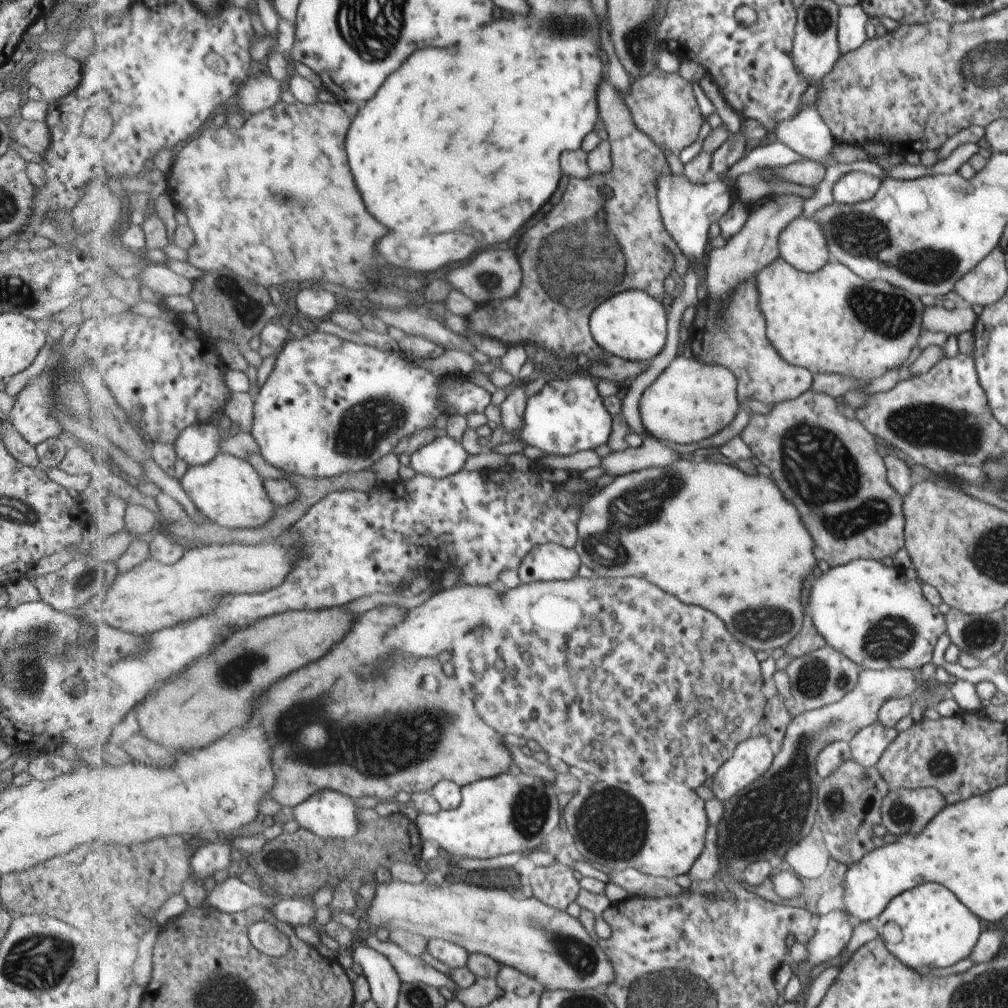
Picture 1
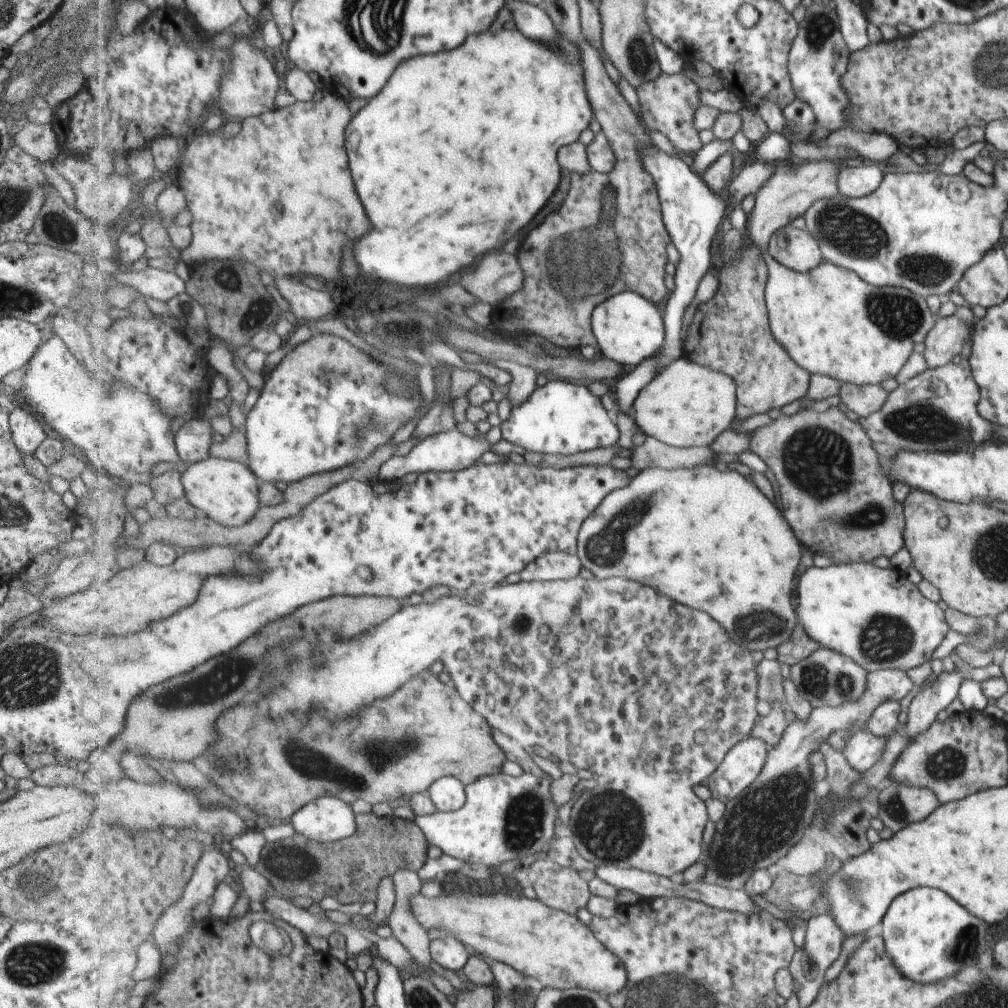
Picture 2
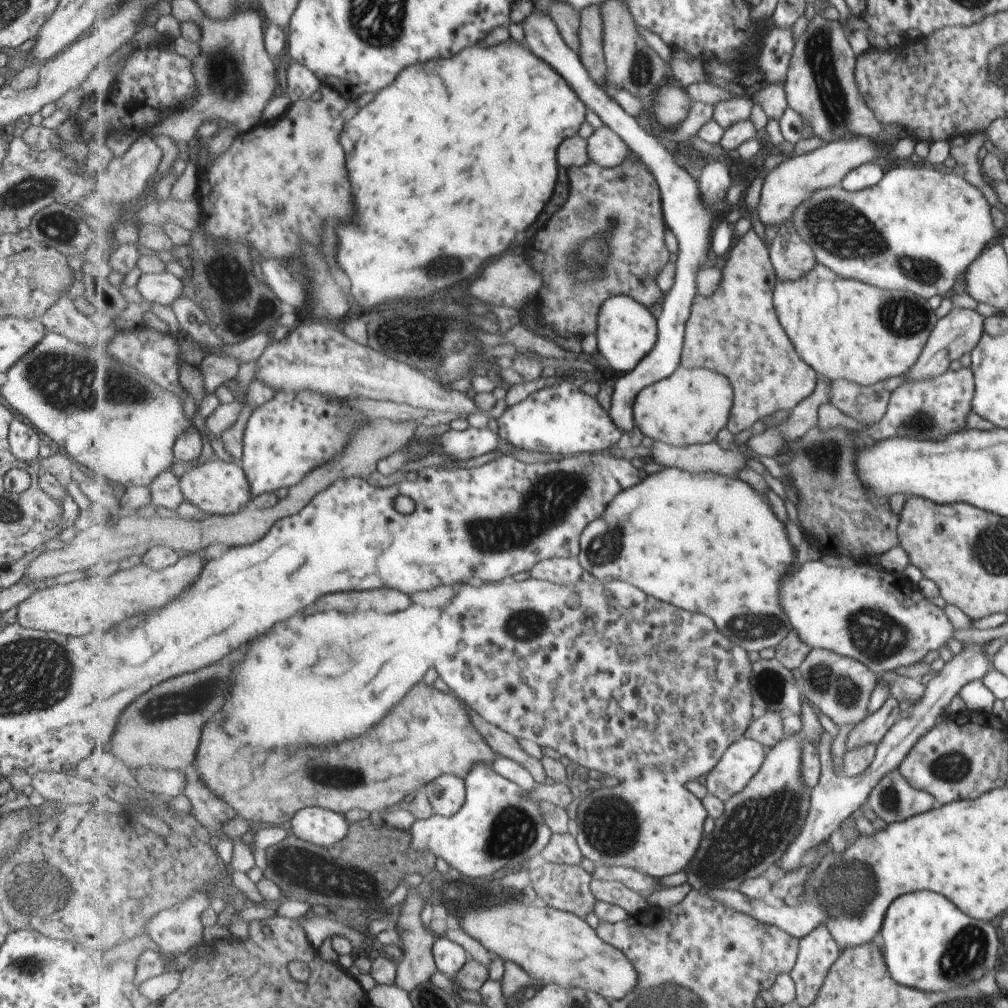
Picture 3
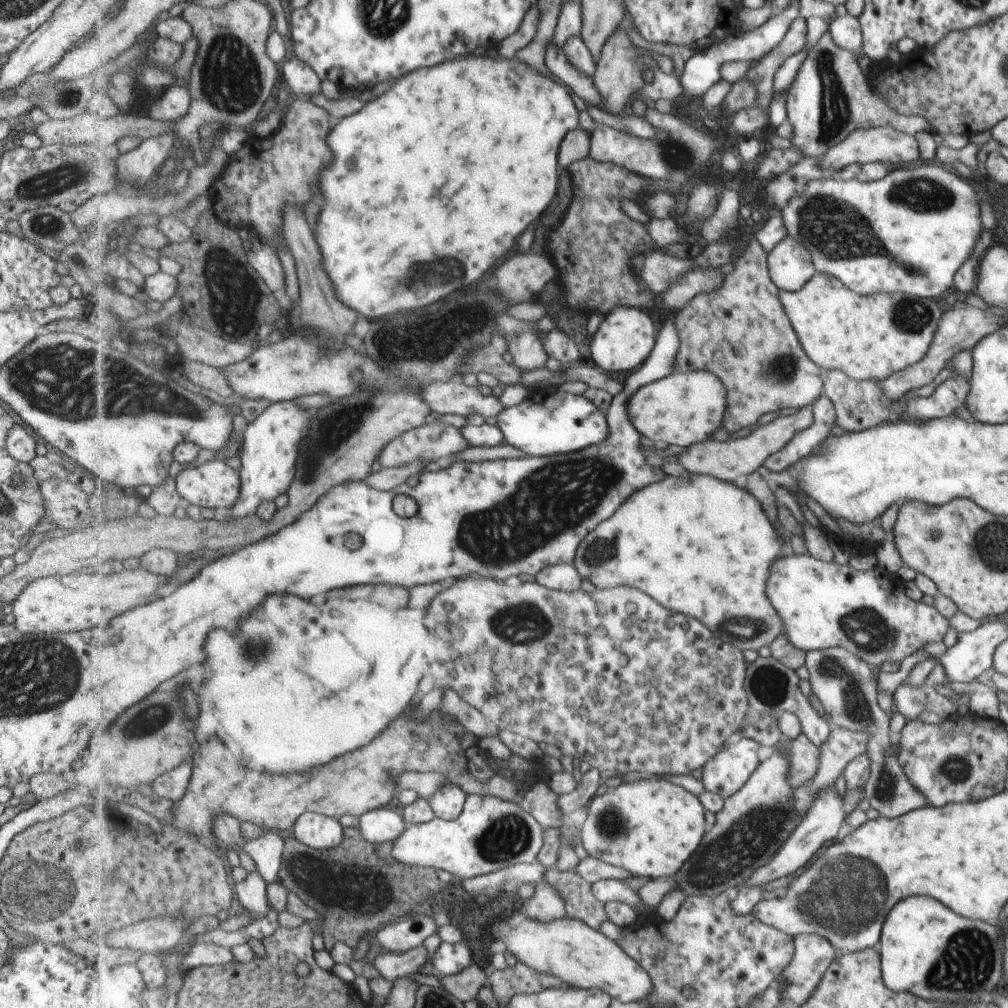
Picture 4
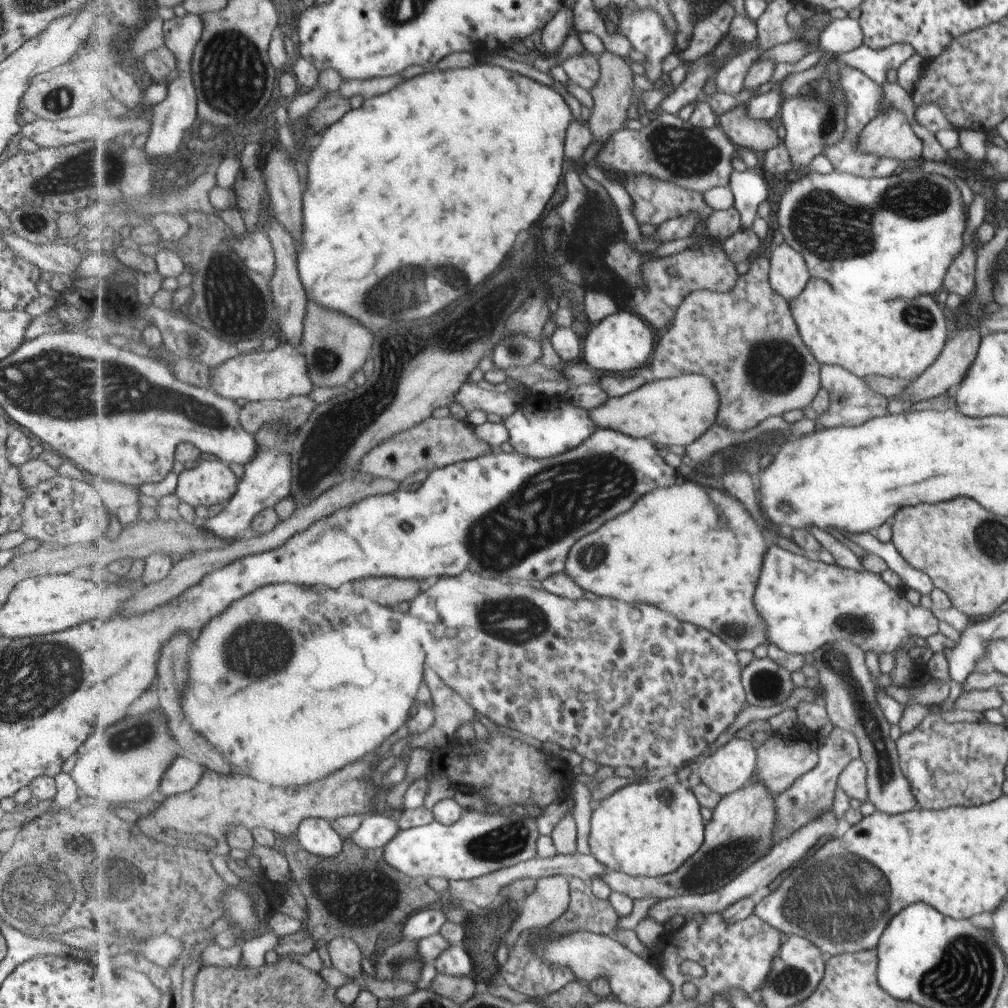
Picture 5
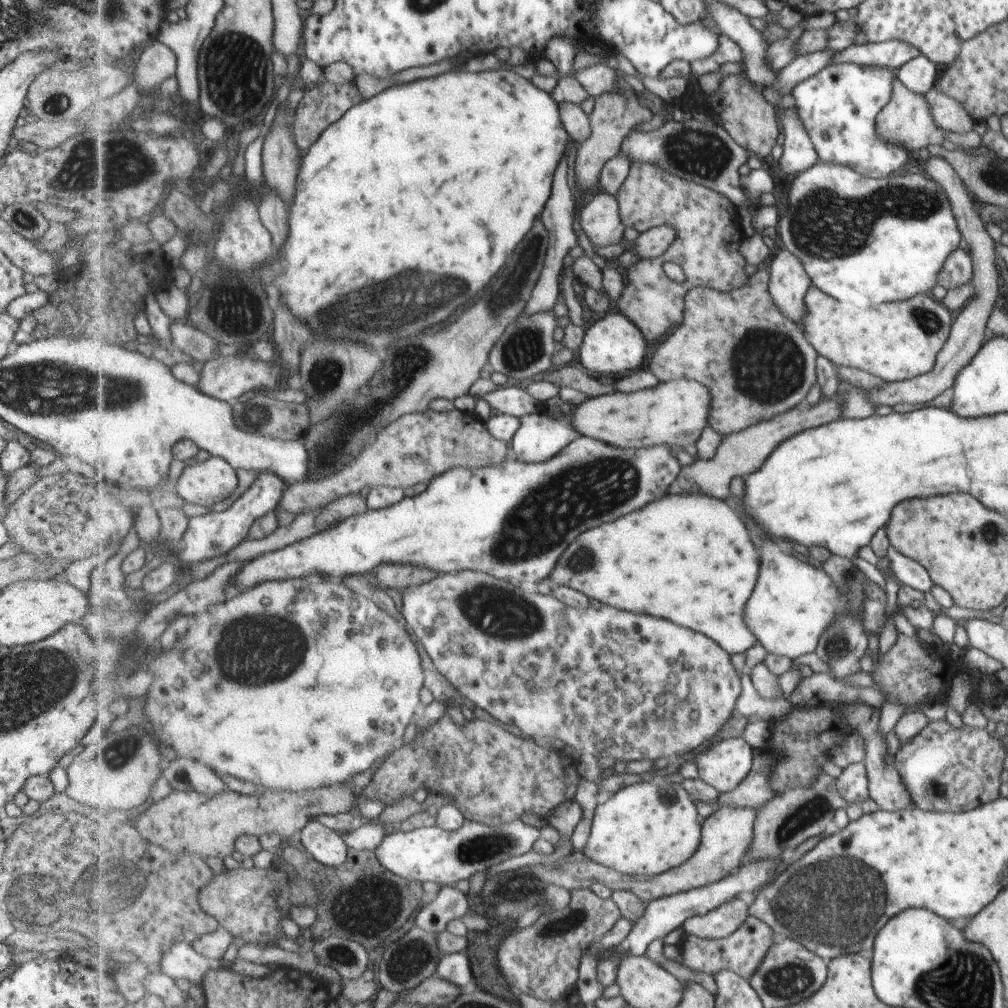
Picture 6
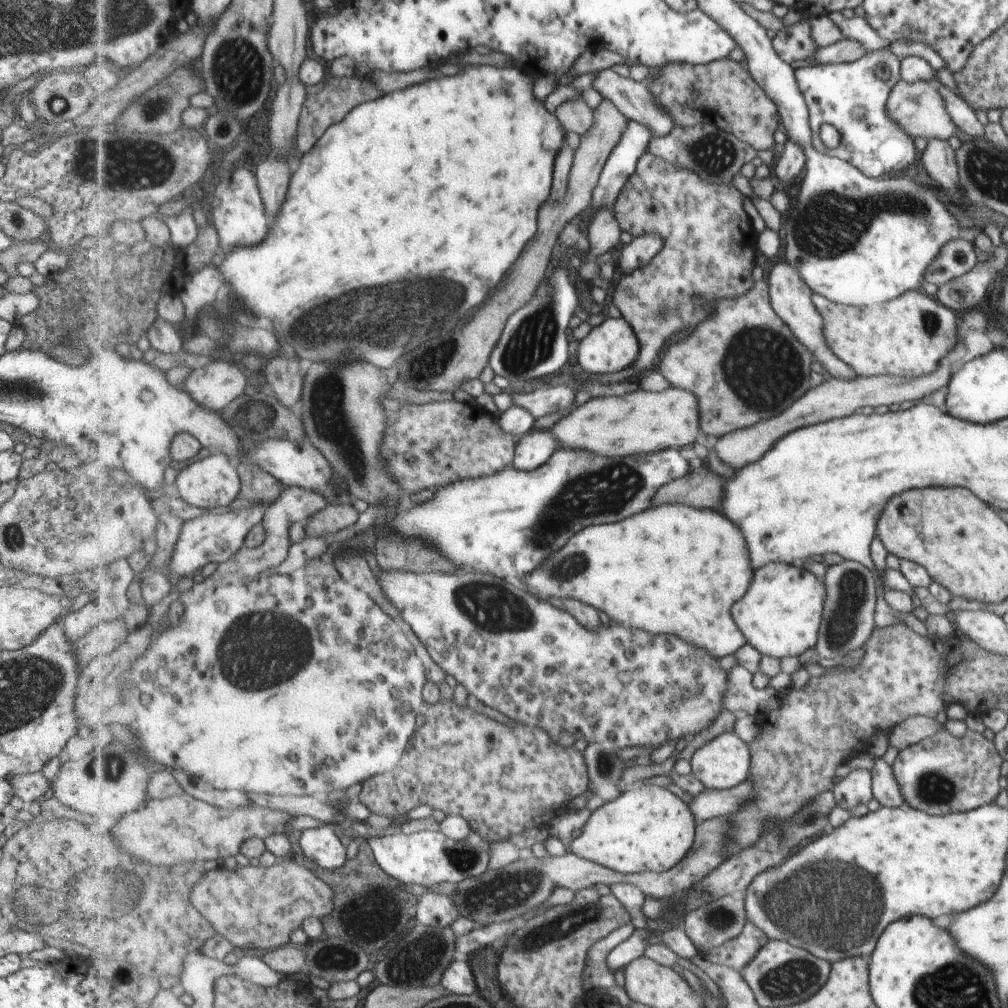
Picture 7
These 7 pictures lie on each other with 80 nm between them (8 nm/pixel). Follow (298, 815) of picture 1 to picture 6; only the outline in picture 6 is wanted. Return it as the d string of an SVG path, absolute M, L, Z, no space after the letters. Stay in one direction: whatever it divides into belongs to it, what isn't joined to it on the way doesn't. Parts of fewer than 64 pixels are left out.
M310 821L300 832L299 843L320 863L341 866L348 857L348 844L343 836L321 822Z

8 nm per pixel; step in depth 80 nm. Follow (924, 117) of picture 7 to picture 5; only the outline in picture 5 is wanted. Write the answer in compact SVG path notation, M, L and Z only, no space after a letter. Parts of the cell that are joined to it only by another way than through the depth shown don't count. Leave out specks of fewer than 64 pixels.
M895 109L875 116L856 136L856 152L898 160L919 160L921 139L913 132L907 118Z

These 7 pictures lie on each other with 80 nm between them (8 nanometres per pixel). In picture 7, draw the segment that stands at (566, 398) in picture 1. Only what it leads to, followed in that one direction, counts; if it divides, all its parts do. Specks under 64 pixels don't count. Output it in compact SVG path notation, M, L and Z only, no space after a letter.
M532 428L517 440L513 466L526 471L545 464L560 446L548 428Z

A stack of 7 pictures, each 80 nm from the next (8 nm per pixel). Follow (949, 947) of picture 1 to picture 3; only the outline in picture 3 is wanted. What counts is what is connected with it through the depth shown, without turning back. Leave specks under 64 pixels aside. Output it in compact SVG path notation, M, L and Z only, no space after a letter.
M920 890L905 893L890 904L879 931L879 944L891 978L922 991L947 992L953 986L975 987L971 980L997 966L999 938L987 921L967 916L947 897Z

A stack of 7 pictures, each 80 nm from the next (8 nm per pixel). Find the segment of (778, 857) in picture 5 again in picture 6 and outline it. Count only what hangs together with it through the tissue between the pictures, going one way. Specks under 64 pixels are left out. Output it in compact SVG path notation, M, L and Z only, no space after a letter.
M781 858L774 859L755 859L742 867L739 867L735 873L725 877L723 880L709 885L708 887L701 887L693 889L678 895L671 895L668 897L661 897L660 899L649 902L645 905L646 911L643 916L634 924L633 930L629 936L617 947L618 952L614 953L609 959L601 960L598 966L598 979L604 986L611 986L616 982L618 973L618 964L621 962L620 958L623 955L637 955L643 956L646 954L649 944L658 938L665 938L667 934L671 934L675 928L683 926L684 922L691 917L698 917L709 914L713 909L720 907L722 904L737 898L743 892L752 892L757 896L759 889L764 887L767 881L767 874L772 865L776 865Z

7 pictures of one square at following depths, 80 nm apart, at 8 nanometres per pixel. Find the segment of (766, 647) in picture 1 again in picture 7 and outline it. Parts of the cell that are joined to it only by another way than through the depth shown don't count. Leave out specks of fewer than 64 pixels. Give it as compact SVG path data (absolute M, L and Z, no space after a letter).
M679 503L652 506L643 514L627 517L617 524L585 528L547 564L523 579L527 590L556 599L579 599L604 611L609 619L645 629L652 633L675 633L696 647L703 647L717 658L735 654L748 643L732 609L749 590L755 570L751 566L749 546L741 528L719 509L697 508Z

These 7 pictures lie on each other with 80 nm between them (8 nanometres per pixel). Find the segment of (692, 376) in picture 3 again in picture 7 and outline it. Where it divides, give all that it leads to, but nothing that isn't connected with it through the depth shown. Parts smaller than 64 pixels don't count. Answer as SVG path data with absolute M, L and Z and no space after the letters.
M671 385L663 392L638 391L624 396L595 397L573 409L550 429L560 446L610 457L646 455L692 446L702 431L700 400L689 389Z

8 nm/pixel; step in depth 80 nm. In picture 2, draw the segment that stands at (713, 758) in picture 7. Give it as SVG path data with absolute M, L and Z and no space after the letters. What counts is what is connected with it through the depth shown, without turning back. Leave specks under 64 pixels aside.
M755 737L736 744L708 780L713 798L726 803L746 791L758 778L765 756L765 744Z

